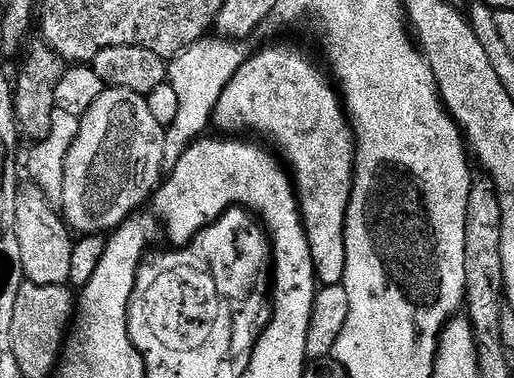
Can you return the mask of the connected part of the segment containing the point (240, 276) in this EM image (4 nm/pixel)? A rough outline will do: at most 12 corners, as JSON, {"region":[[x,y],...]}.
{"region":[[237,198],[199,224],[218,290],[244,298],[272,268],[265,217]]}

